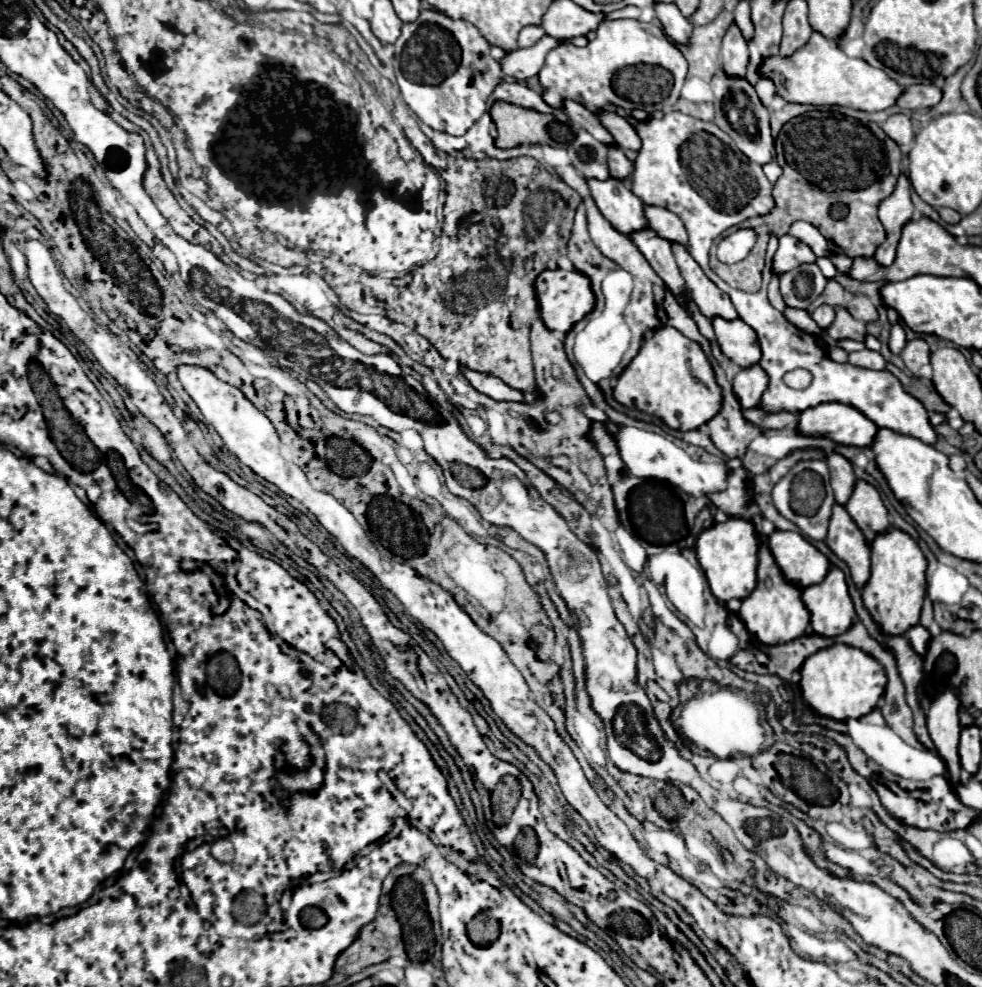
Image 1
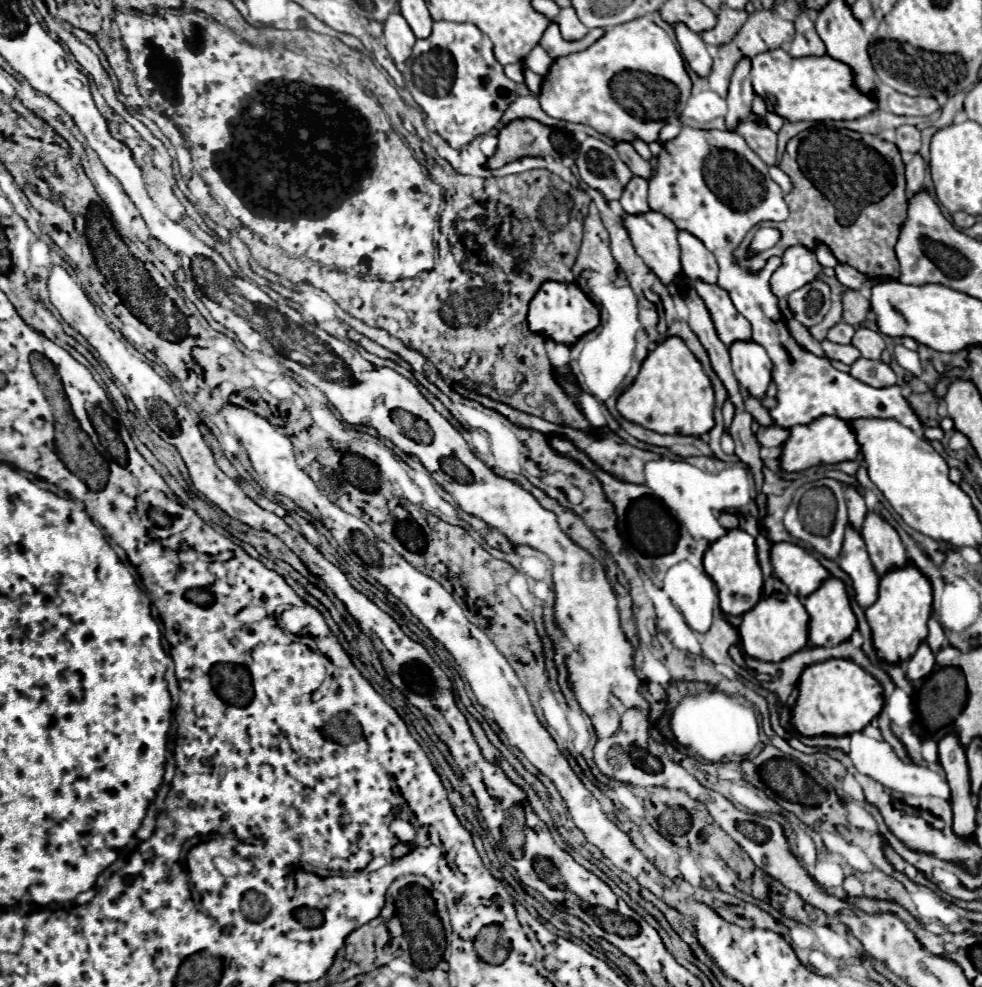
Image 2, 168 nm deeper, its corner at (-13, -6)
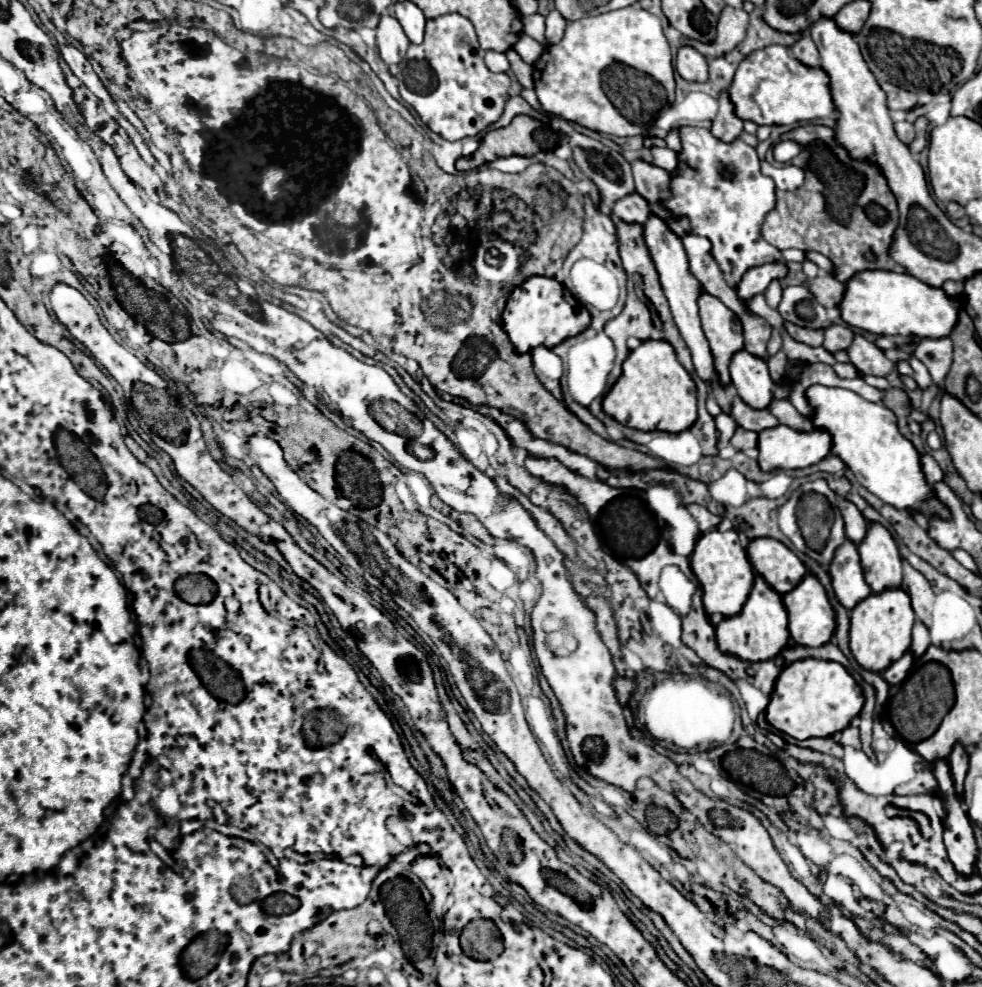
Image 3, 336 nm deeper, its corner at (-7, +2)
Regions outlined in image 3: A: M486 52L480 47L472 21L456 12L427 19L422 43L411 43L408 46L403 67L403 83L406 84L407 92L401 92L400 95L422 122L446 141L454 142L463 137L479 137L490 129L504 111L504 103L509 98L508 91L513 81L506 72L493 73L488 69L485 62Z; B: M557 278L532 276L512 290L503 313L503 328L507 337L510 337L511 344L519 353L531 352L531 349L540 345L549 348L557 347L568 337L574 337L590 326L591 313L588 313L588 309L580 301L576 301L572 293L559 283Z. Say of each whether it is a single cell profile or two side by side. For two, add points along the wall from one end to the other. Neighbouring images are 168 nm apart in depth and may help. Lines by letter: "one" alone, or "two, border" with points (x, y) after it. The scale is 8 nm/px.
A: one
B: one

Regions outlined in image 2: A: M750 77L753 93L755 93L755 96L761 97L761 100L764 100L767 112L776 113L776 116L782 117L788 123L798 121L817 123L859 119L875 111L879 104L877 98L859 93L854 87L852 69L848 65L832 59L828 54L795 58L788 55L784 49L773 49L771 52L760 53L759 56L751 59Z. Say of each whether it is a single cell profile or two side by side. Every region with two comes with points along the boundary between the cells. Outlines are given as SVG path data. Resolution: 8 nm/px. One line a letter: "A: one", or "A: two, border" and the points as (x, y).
A: one

